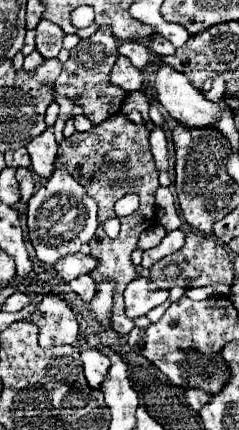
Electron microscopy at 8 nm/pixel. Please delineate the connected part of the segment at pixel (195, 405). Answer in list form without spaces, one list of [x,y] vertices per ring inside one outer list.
[[[183,388],[183,394],[185,394],[187,404],[193,410],[201,410],[207,404],[207,400],[209,400],[209,396],[203,390],[199,390],[199,388]]]

